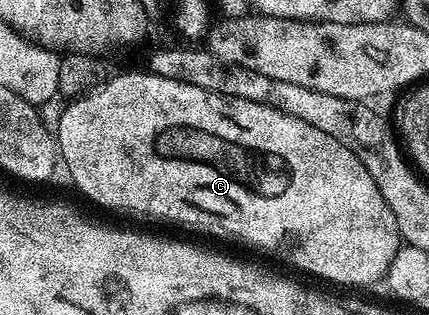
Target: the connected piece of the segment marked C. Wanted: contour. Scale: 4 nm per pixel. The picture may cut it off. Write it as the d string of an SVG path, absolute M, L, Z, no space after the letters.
M127 71L124 75L112 74L102 87L96 87L94 91L82 96L75 97L70 100L71 103L59 115L59 133L57 131L57 155L67 166L67 171L71 174L71 179L75 182L75 187L88 199L91 203L96 203L99 207L112 207L115 211L140 211L143 215L156 215L159 219L172 219L175 223L188 223L191 227L216 227L219 231L224 231L227 235L236 235L239 239L244 239L247 243L252 243L255 247L264 247L267 251L276 251L279 255L284 255L289 262L295 267L300 267L303 271L308 271L311 275L320 275L323 279L328 279L331 283L348 283L351 287L363 287L366 283L375 283L384 278L387 274L387 267L393 261L393 257L399 252L401 240L399 230L397 229L397 221L393 221L393 213L389 209L389 205L385 205L385 197L381 197L381 193L377 189L377 185L373 181L373 177L369 177L369 173L365 169L365 165L361 165L361 161L349 149L345 149L345 145L341 145L329 133L321 133L321 129L317 129L313 125L309 125L305 121L301 121L298 117L289 117L285 113L281 113L277 109L269 109L269 105L257 105L257 101L241 101L233 97L225 97L217 93L209 93L205 89L197 89L197 85L185 85L185 81L173 81L169 77L161 77L154 73L146 75L143 71Z

